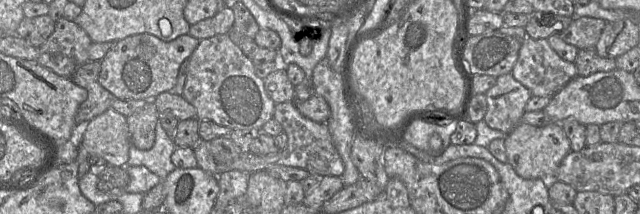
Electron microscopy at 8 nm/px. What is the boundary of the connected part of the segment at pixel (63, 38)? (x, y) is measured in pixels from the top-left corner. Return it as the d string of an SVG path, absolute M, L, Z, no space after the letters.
M62 17L56 21L54 32L39 47L37 62L61 77L71 79L76 70L89 61L88 50L92 43L81 27Z

